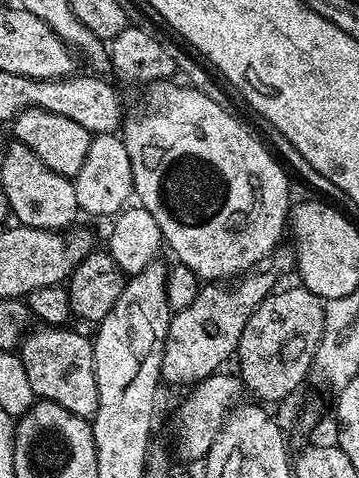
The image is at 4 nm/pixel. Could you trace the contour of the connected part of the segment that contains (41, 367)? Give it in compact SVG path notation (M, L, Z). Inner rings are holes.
M41 330L37 337L28 335L19 348L19 355L23 366L27 366L27 378L31 381L34 397L42 400L50 400L76 416L92 418L100 410L99 386L95 374L95 358L93 357L93 341L87 335L80 336L77 332L65 332L69 330Z

